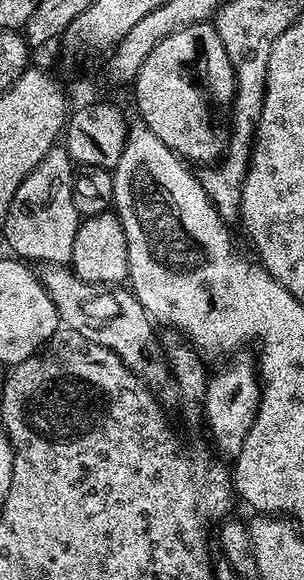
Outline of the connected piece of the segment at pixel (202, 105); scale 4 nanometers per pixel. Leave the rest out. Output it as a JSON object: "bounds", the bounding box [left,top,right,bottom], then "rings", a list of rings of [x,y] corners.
{"bounds":[134,21,235,162],"rings":[[[211,21],[190,24],[170,32],[166,37],[154,44],[154,50],[142,64],[134,79],[136,86],[136,106],[140,109],[139,121],[144,122],[162,144],[166,144],[181,158],[194,162],[206,160],[214,162],[219,159],[220,134],[212,123],[212,105],[215,102],[231,101],[235,93],[235,67],[230,64],[230,56],[222,44],[222,36],[218,36],[215,25]]]}

